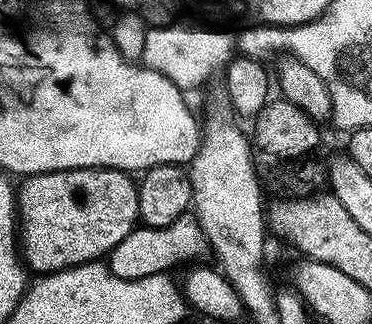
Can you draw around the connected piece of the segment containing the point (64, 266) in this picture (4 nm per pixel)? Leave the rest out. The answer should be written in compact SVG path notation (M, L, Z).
M95 168L92 170L57 170L56 172L48 172L47 174L32 174L25 179L26 182L16 190L16 222L20 227L20 257L31 271L38 270L39 275L55 274L58 270L67 270L73 266L82 266L86 262L96 262L105 259L112 248L116 248L116 244L120 244L120 240L124 240L124 236L128 236L139 225L138 217L138 187L135 179L125 170L103 170Z

